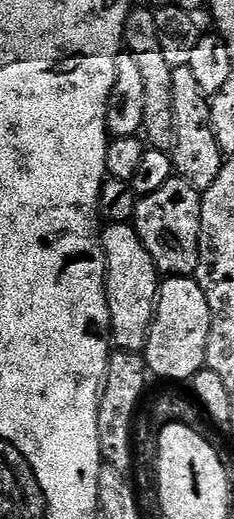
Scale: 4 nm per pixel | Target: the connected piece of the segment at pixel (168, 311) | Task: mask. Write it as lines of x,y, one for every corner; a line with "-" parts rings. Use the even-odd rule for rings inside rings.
166,276
157,293
157,310
143,350
148,372
154,378
162,377
165,381
192,382
195,374
206,368
205,356
212,322
207,295
197,280
193,277

